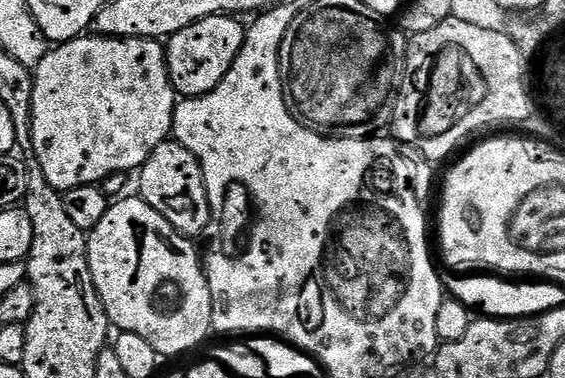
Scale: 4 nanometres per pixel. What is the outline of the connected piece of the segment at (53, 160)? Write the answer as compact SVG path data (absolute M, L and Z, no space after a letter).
M84 34L76 40L67 40L65 43L52 47L45 54L45 58L33 70L35 85L33 86L33 110L31 111L31 147L33 159L39 163L43 176L58 192L68 192L86 184L102 185L102 180L115 176L118 172L131 172L143 167L143 164L161 146L164 140L172 135L171 123L175 117L177 93L171 85L170 70L167 68L167 49L158 40L149 38L113 38L98 34Z

